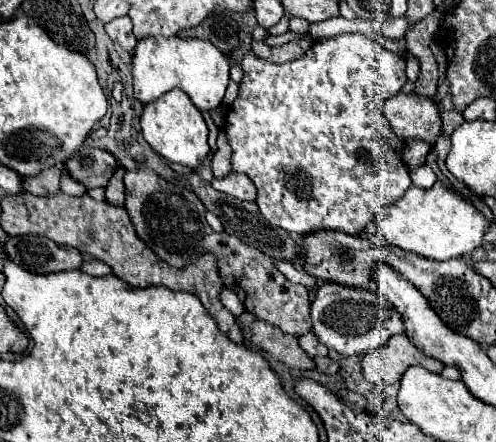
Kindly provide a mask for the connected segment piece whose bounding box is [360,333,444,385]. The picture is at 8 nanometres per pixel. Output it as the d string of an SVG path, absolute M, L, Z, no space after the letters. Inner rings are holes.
M404 333L392 335L384 347L366 353L360 365L362 365L362 375L368 379L368 383L374 383L374 385L398 383L402 373L410 365L420 365L432 373L440 373L444 369L442 363L418 351L410 343L410 339L406 339Z

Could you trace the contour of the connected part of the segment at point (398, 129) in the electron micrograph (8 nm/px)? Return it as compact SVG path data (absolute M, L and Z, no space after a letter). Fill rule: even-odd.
M398 93L386 101L382 111L400 139L422 139L430 145L436 143L442 119L428 97Z

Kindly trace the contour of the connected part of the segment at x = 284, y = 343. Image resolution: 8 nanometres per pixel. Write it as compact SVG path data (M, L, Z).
M244 311L236 319L248 343L254 341L258 349L268 351L274 359L286 363L292 369L314 369L314 361L302 351L302 347L298 345L298 337L282 333L278 327L258 319L248 311Z

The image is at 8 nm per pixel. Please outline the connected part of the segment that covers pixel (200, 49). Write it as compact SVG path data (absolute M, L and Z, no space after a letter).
M146 37L136 43L132 55L132 77L134 77L134 99L142 105L158 99L170 89L182 89L200 111L212 111L222 103L230 81L230 63L212 43L202 39L180 39L180 37Z

